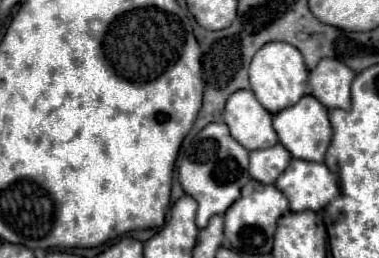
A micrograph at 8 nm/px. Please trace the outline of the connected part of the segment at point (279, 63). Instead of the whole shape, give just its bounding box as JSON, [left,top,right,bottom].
[250,43,308,113]

